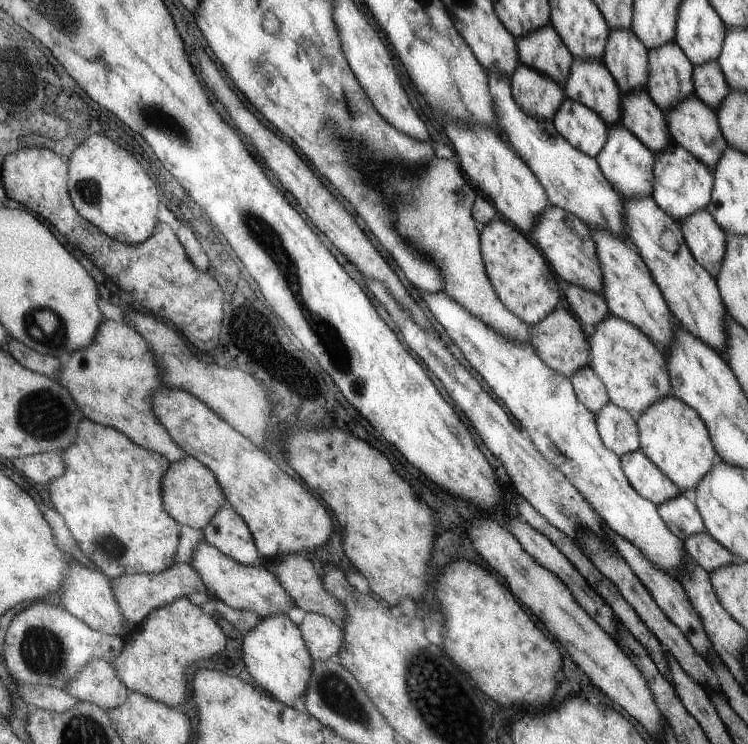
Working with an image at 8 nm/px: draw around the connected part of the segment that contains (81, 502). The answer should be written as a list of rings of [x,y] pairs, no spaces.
[[[90,419],[82,420],[81,424],[78,425],[77,436],[78,438],[73,440],[73,443],[68,445],[68,448],[62,449],[60,452],[66,465],[65,473],[48,482],[47,486],[50,488],[50,498],[54,508],[64,517],[65,524],[81,548],[82,554],[90,562],[93,562],[97,570],[103,572],[110,580],[127,574],[157,573],[158,571],[166,570],[166,567],[174,564],[173,558],[180,544],[182,526],[177,519],[173,519],[165,510],[164,500],[161,498],[161,478],[168,472],[169,460],[158,451],[151,451],[142,445],[138,445],[122,431],[102,426],[97,422],[92,422]]]

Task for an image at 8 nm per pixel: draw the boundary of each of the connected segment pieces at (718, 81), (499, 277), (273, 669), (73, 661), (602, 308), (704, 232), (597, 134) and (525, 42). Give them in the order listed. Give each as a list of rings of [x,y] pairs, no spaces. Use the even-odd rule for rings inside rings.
[[[717,60],[694,66],[694,84],[695,95],[714,110],[722,106],[730,88]]]
[[[494,219],[484,228],[480,228],[481,253],[484,255],[485,269],[501,301],[518,315],[528,326],[552,313],[554,306],[560,302],[558,282],[542,258],[542,254],[528,242],[528,238],[512,228],[508,220]]]
[[[286,613],[262,617],[253,629],[243,635],[242,650],[248,672],[264,690],[274,694],[274,698],[291,707],[296,699],[303,698],[312,674],[314,660],[306,646],[301,627]]]
[[[34,601],[30,608],[18,612],[7,634],[6,656],[10,674],[22,685],[41,684],[64,689],[65,686],[78,674],[79,670],[90,660],[102,659],[113,662],[126,645],[120,635],[107,635],[90,628],[82,619],[75,617],[64,606]]]
[[[570,284],[565,289],[566,302],[574,310],[574,314],[582,319],[582,324],[587,326],[589,331],[596,329],[610,314],[609,305],[602,293],[595,293]]]
[[[707,209],[678,222],[693,257],[716,279],[727,252],[727,234]]]
[[[567,97],[553,118],[554,126],[579,151],[595,159],[609,140],[609,126],[597,111]]]
[[[553,25],[516,39],[521,62],[564,88],[575,58]]]

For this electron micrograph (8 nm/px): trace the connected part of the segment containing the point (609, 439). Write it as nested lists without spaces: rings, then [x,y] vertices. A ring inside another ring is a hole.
[[[610,402],[597,413],[597,429],[605,445],[619,456],[640,448],[638,423],[629,410]]]

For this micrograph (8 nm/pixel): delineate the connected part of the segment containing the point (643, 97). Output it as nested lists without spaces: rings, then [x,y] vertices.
[[[647,89],[622,95],[622,122],[654,153],[662,153],[672,138],[665,112],[650,98]]]

